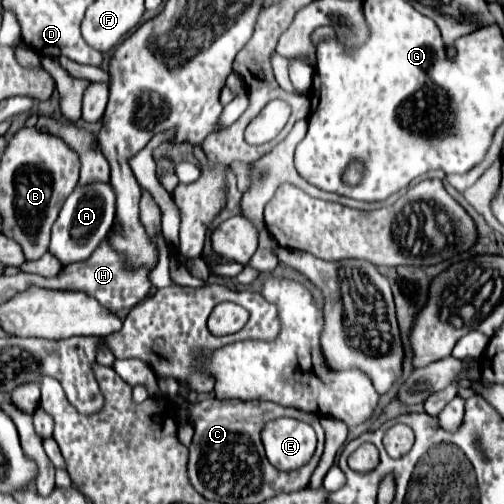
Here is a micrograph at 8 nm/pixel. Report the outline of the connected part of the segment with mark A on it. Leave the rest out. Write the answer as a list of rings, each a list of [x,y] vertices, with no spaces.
[[[96,183],[88,187],[76,187],[66,199],[52,227],[50,253],[62,263],[62,267],[86,261],[108,235],[112,221],[114,221],[114,191],[110,185]]]

